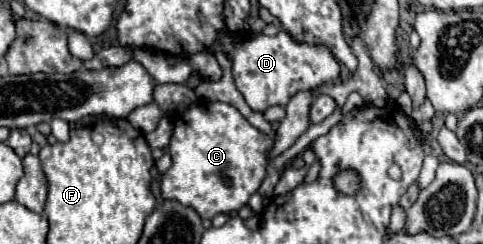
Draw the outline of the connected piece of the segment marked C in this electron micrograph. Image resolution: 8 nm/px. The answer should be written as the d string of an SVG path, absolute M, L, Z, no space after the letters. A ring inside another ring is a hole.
M203 102L207 106L193 106L175 118L175 130L169 144L169 154L173 158L171 168L163 174L161 196L171 200L181 200L181 204L189 204L197 208L201 218L213 220L219 214L231 214L241 210L251 194L255 194L267 176L267 166L271 162L269 152L273 148L273 140L253 128L247 118L231 104L223 102Z

